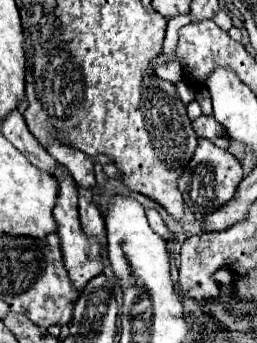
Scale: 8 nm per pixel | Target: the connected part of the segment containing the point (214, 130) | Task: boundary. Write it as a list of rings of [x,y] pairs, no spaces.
[[[200,116],[200,118],[196,118],[194,122],[194,130],[196,130],[196,134],[200,136],[200,138],[206,138],[206,140],[210,140],[212,144],[216,144],[216,146],[220,146],[220,148],[228,148],[230,146],[230,136],[224,132],[224,128],[216,122],[216,118],[214,116]]]

